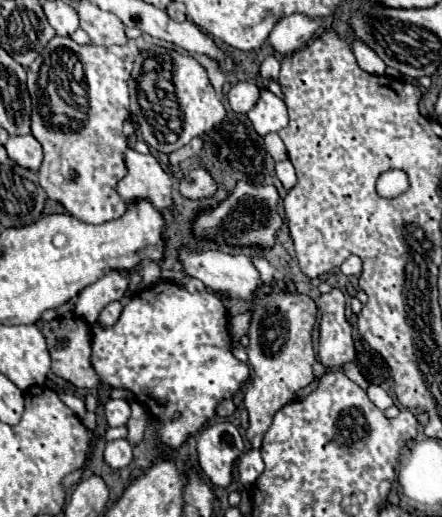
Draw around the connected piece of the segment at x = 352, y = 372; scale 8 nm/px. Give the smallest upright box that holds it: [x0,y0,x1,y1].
[342,363,368,389]

